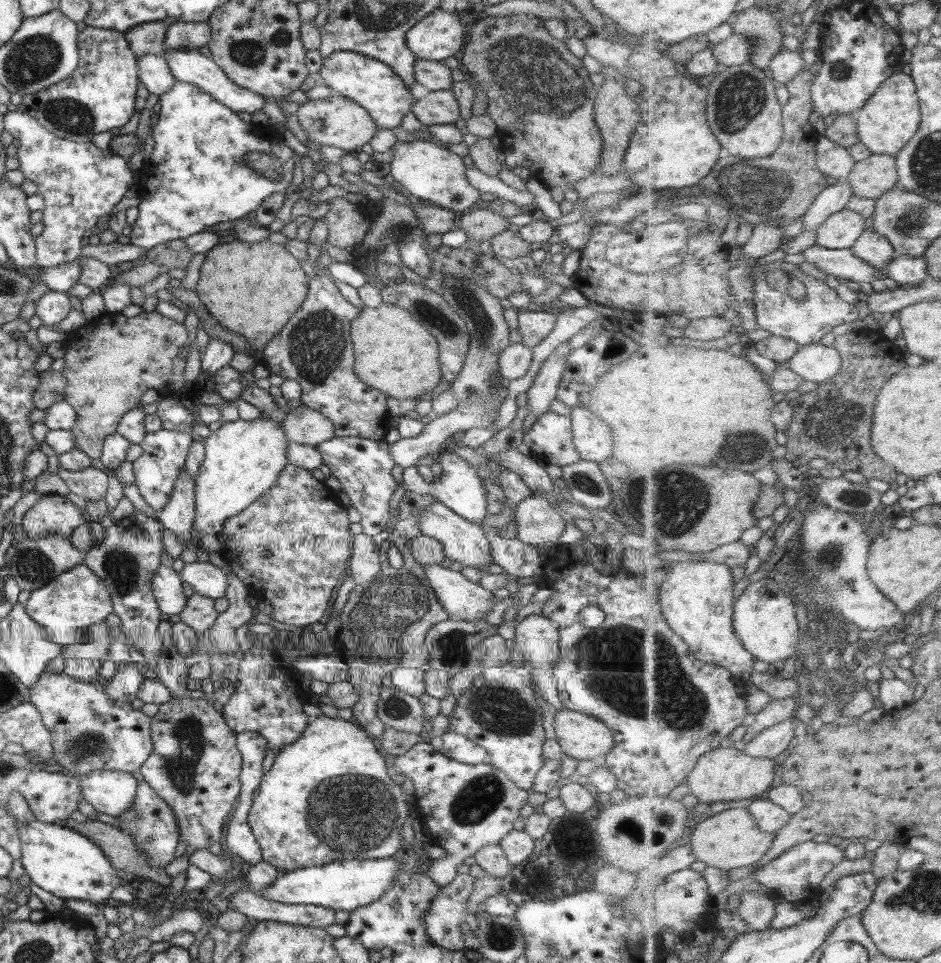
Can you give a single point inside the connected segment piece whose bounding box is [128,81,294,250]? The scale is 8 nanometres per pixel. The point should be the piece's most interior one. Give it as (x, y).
(198, 143)

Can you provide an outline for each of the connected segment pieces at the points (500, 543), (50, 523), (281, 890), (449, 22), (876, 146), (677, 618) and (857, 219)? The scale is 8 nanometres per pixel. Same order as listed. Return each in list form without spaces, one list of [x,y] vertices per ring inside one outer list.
[[[485,520],[480,526],[484,532],[485,538],[488,540],[490,558],[493,564],[497,564],[497,566],[503,568],[507,575],[515,576],[517,579],[527,578],[527,576],[538,576],[541,574],[541,563],[535,547],[525,544],[524,542],[519,542],[516,538],[501,538],[498,535],[499,530],[496,530],[496,528],[490,528],[490,526],[484,526],[484,524]]]
[[[41,495],[23,515],[21,526],[29,538],[41,538],[55,534],[63,539],[83,522],[81,511],[64,495]]]
[[[398,856],[375,860],[339,860],[324,866],[285,871],[284,874],[277,875],[274,881],[260,892],[260,896],[283,904],[322,906],[349,912],[373,902],[392,885],[392,880],[399,872],[398,861]]]
[[[435,9],[406,30],[405,44],[416,59],[443,61],[462,50],[467,28],[454,14]]]
[[[903,72],[890,76],[875,91],[873,97],[866,102],[856,114],[860,141],[874,154],[889,154],[896,157],[899,151],[917,134],[922,110],[918,95],[918,86],[910,74]]]
[[[683,562],[683,564],[665,564],[659,587],[659,603],[671,628],[689,644],[694,655],[703,662],[724,666],[749,683],[752,677],[753,662],[756,658],[743,646],[734,629],[733,574],[730,566],[718,562]]]
[[[849,208],[829,216],[816,229],[815,244],[828,249],[851,249],[865,230],[865,218]]]

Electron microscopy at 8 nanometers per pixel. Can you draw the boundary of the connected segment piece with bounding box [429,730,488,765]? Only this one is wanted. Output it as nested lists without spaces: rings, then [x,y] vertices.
[[[452,730],[431,738],[429,743],[435,752],[443,754],[455,762],[468,765],[488,762],[487,753],[483,748],[469,742],[464,736]]]

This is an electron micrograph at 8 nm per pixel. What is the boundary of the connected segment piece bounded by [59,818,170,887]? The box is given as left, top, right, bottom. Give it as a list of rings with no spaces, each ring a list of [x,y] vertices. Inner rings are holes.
[[[70,818],[63,820],[59,825],[80,833],[83,837],[97,844],[99,850],[105,855],[107,863],[113,869],[134,874],[139,882],[149,879],[164,887],[168,887],[170,884],[170,877],[164,873],[165,867],[151,869],[147,865],[143,853],[137,849],[137,844],[134,844],[129,835],[123,835],[119,829],[95,820],[77,824]]]

